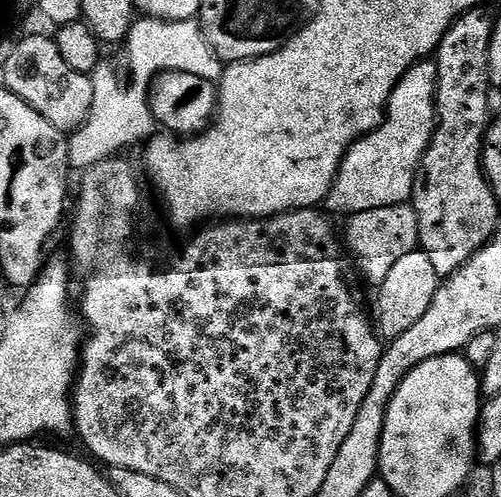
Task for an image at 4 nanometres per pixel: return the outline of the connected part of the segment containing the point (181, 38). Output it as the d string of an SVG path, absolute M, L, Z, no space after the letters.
M146 17L136 20L131 27L131 33L125 42L127 48L127 69L131 72L131 85L123 85L121 78L115 74L115 69L107 63L101 63L96 67L94 73L90 74L93 83L93 107L91 114L87 116L87 121L80 129L76 129L70 134L67 143L67 163L72 170L86 171L97 163L112 160L122 149L127 149L130 145L146 142L148 138L156 132L157 126L155 117L151 113L149 104L149 90L151 82L160 73L169 71L185 71L189 75L201 75L201 79L209 79L218 82L222 77L225 68L224 62L219 60L219 56L207 45L203 33L199 30L198 24L194 20L190 21L160 21L157 18Z

